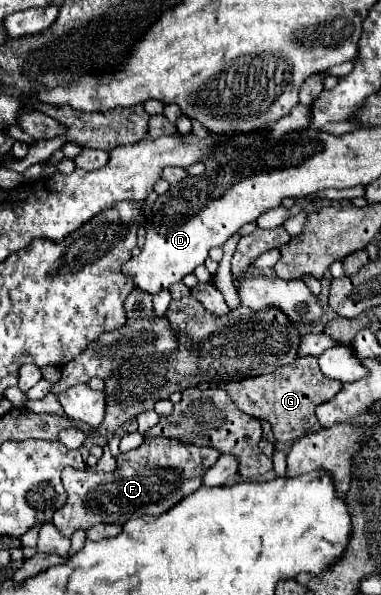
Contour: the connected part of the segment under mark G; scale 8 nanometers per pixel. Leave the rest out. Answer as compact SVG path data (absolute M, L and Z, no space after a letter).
M312 355L298 357L294 363L276 369L270 375L260 377L248 377L236 383L226 385L226 391L234 405L262 421L268 421L272 425L274 437L280 443L296 441L298 437L306 435L316 423L316 407L330 401L338 389L342 387L340 381L330 381L318 367L318 359Z

